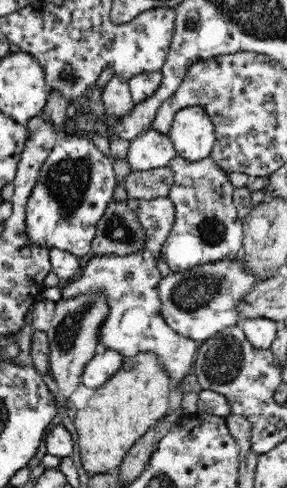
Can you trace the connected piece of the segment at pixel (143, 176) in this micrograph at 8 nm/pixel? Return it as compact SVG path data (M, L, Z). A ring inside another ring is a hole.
M169 167L132 171L125 177L124 186L130 197L150 200L154 197L168 197L173 185L173 171Z

